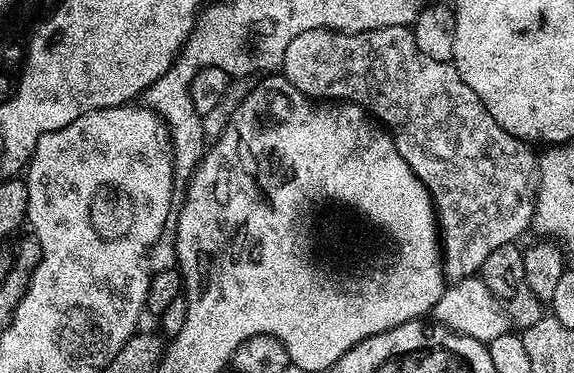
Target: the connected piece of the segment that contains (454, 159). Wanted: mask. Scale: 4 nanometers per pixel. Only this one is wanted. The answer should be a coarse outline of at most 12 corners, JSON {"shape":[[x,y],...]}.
{"shape":[[408,27],[307,30],[285,79],[357,104],[433,197],[445,274],[530,231],[539,163]]}

